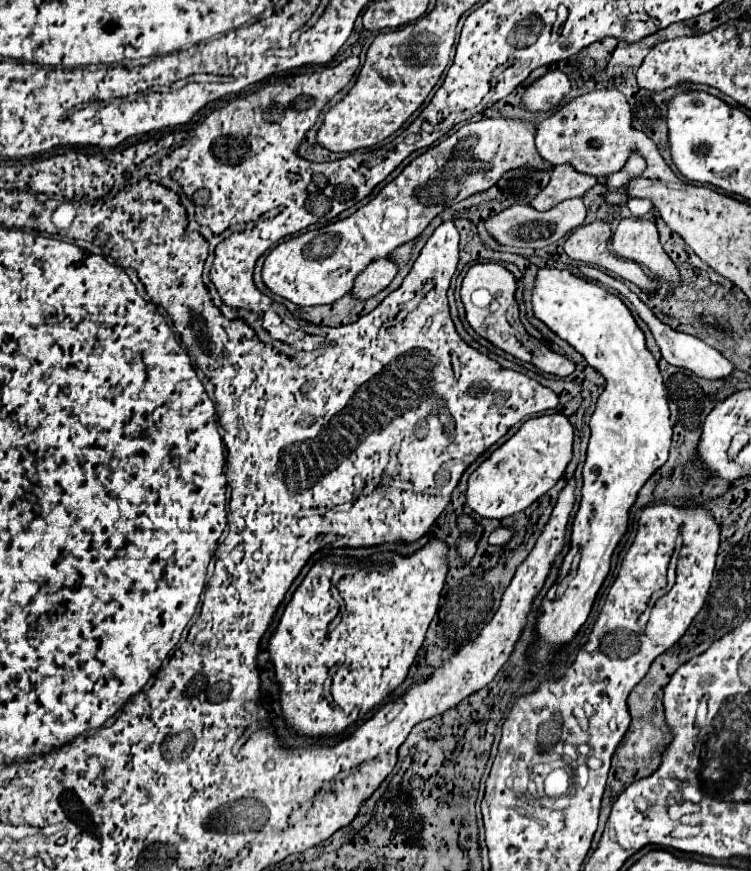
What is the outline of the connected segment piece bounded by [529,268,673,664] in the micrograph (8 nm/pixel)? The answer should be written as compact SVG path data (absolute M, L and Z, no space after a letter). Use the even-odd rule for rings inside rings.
M541 268L533 288L533 312L607 380L589 422L591 440L583 466L581 502L571 526L571 548L563 558L557 580L539 604L535 636L529 646L529 658L533 662L551 664L557 652L569 644L585 624L595 596L609 574L611 554L627 532L629 510L641 486L667 462L673 430L657 360L647 350L641 328L619 296L599 284L569 274L569 270ZM575 560L579 572L563 586L561 580Z

